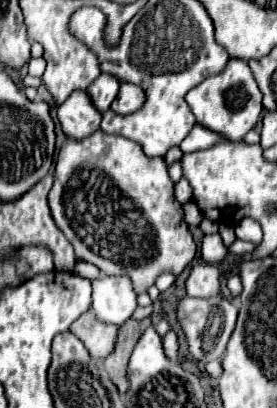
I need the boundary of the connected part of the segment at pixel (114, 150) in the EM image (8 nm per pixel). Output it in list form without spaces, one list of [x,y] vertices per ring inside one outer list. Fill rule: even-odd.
[[[96,130],[82,140],[68,138],[60,148],[48,206],[56,226],[70,240],[80,260],[98,266],[104,274],[126,274],[134,282],[136,292],[146,292],[162,272],[178,276],[196,254],[196,244],[184,222],[182,205],[174,200],[172,190],[174,182],[168,176],[164,158],[146,158],[138,142]]]

